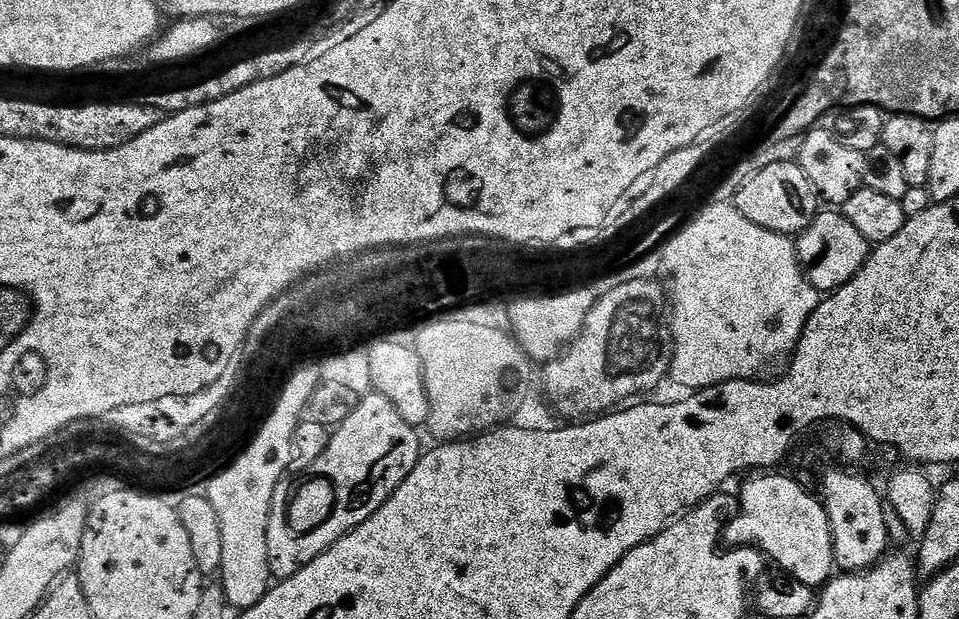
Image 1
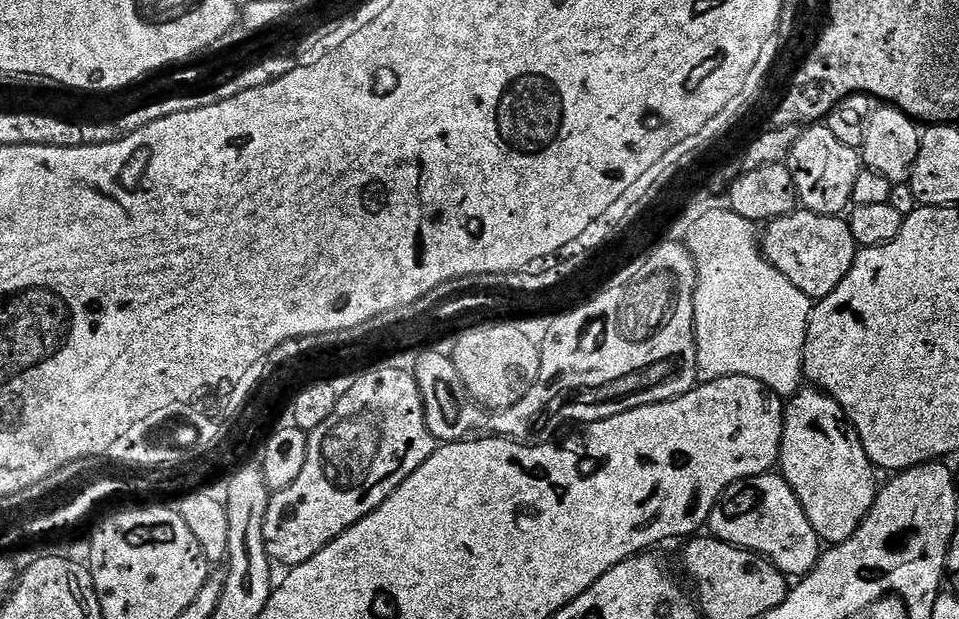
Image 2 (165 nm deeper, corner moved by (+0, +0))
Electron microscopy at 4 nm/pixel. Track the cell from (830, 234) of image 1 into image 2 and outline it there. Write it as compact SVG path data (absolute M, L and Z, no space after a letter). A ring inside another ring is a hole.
M797 210L788 216L767 221L765 228L768 229L762 232L764 256L813 302L834 294L834 290L838 290L838 282L842 282L842 278L850 274L850 266L854 266L858 245L847 219L840 216Z

